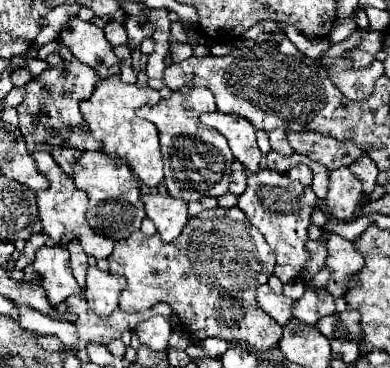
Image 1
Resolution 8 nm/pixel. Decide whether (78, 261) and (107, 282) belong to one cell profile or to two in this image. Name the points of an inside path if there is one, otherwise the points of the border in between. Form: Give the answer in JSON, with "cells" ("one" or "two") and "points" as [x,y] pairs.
{"cells":"two","points":[[83,291],[86,287],[86,276],[88,266]]}

